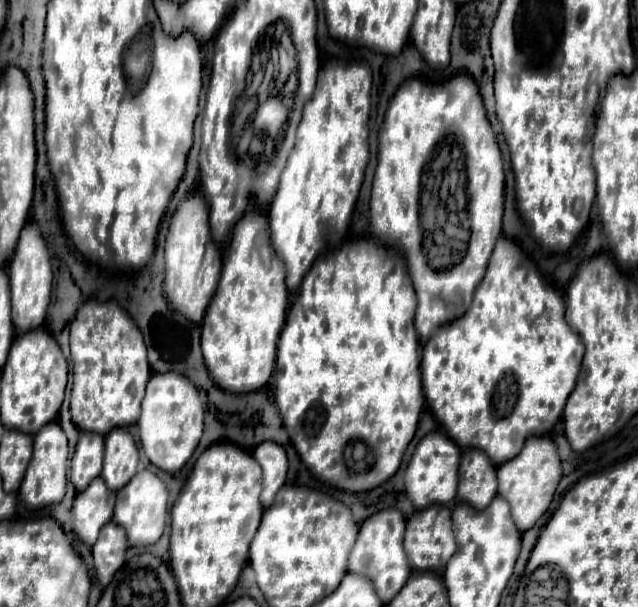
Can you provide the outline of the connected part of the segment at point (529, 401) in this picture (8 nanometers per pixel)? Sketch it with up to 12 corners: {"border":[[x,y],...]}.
{"border":[[500,237],[422,349],[426,403],[492,465],[548,435],[584,357]]}

